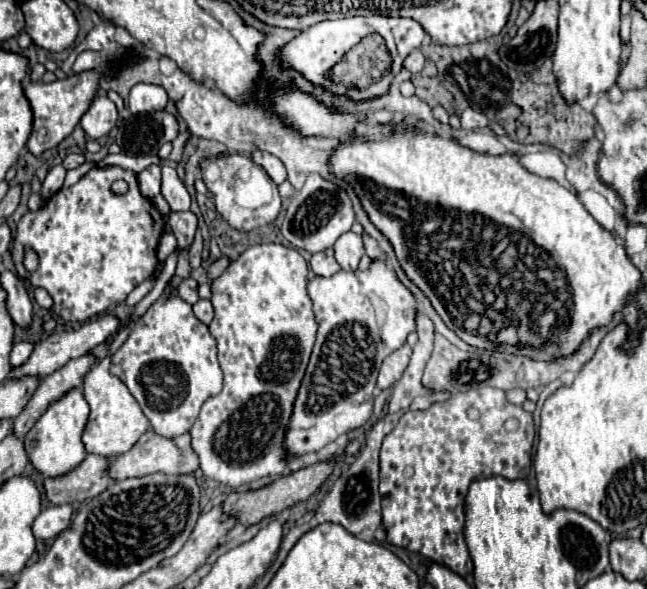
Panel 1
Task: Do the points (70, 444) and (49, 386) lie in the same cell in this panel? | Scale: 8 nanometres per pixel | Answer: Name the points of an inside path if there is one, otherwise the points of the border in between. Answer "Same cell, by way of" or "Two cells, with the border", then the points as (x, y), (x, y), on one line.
Two cells, with the border (40, 418), (46, 412), (46, 408), (50, 407), (50, 404), (53, 404), (58, 398), (65, 396), (66, 392), (72, 390)

